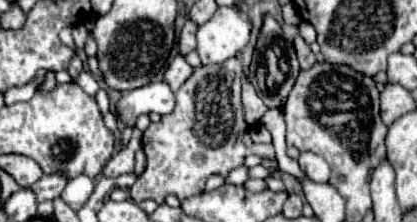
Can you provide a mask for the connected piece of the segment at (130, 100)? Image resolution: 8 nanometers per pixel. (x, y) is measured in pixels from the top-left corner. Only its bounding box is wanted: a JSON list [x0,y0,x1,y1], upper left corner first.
[117,82,175,126]

